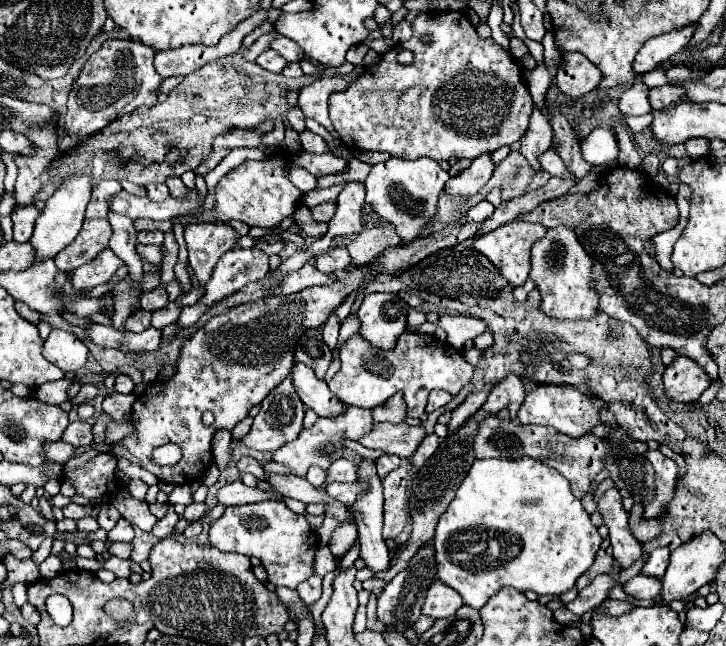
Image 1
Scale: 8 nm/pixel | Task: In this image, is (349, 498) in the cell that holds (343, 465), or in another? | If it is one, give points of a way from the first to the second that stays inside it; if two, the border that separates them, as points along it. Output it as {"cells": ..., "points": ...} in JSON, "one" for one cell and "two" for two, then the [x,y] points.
{"cells":"two","points":[[325,486],[331,485],[332,483],[353,484],[353,482],[357,481]]}

